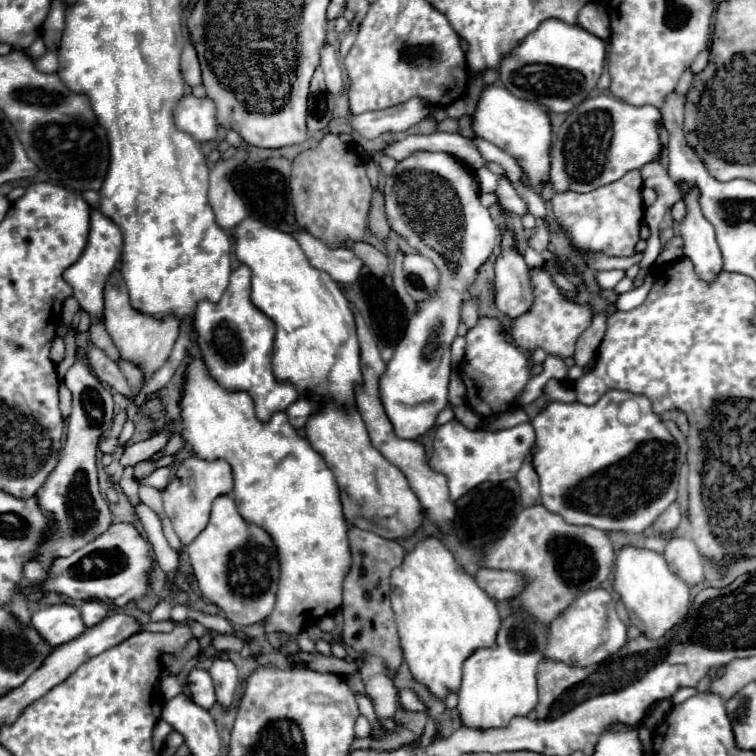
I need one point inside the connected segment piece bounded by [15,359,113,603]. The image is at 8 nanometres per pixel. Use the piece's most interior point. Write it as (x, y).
(79, 514)

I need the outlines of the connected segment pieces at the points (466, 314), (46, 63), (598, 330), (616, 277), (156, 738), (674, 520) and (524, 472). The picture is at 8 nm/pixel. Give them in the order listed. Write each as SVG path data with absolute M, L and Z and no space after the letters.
M465 301L463 311L461 311L461 319L463 319L463 323L465 323L469 329L477 325L479 317L477 317L477 305L475 305L475 301Z
M47 51L37 63L35 67L39 71L45 71L45 73L57 73L57 53L55 51Z
M601 311L593 317L591 327L577 339L577 347L575 347L575 365L577 367L585 367L589 363L591 357L595 357L603 335L607 331L607 311Z
M599 271L595 279L601 289L613 289L623 277L625 277L623 271Z
M162 719L158 721L156 724L154 731L153 731L153 748L156 754L161 751L161 748L167 738L167 735L173 731L171 725L167 722L163 721Z
M671 505L671 507L669 507L667 511L663 511L663 513L659 515L659 519L653 523L653 531L655 531L655 533L669 533L669 531L677 529L679 521L681 521L679 509L677 509L677 505Z
M527 455L527 459L523 461L523 467L517 473L517 481L521 485L521 499L523 505L537 505L541 503L539 499L539 475L533 467L533 457Z

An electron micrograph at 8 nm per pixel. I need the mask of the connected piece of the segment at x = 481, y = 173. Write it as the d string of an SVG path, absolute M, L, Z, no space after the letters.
M481 167L475 171L475 177L479 181L479 189L481 193L487 193L487 191L495 191L497 187L497 175L493 175L487 167Z

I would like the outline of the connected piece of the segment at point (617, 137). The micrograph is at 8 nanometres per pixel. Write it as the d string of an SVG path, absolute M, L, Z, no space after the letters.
M597 95L579 103L557 131L551 149L551 183L541 189L541 199L549 201L553 193L577 191L589 193L601 185L621 179L627 171L641 169L661 157L663 143L659 127L663 117L657 107L633 107L613 95Z

